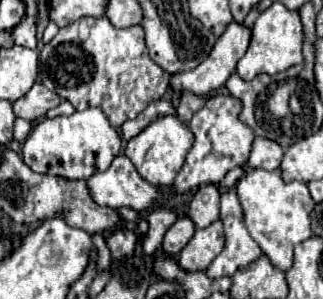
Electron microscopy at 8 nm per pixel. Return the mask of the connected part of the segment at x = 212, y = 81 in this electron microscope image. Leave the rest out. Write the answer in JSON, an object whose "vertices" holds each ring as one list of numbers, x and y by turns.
{"vertices":[[232,20,232,22,228,24,226,32,216,40,210,56,208,56,198,68,188,70,188,72,182,72,182,74,174,74,170,86,172,86,174,90,180,90,180,92,190,90,190,92,194,92,194,94,198,94,198,96,208,96,208,94,212,94,212,92,218,90,218,88,228,80,228,76,236,70,238,60,240,60,240,58,246,54,246,50,248,50,250,38,252,38,252,28,248,28,248,26]]}

